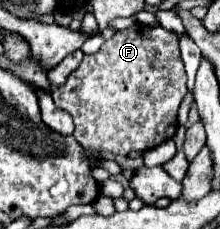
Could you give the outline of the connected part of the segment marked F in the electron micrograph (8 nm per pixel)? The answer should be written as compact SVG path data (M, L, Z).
M133 23L131 27L117 31L107 39L101 49L89 57L83 57L81 65L69 75L63 87L51 91L55 105L67 111L75 121L75 139L101 153L129 155L131 151L147 151L159 143L171 139L177 131L177 109L187 93L185 69L179 55L179 37L163 27L147 27Z

